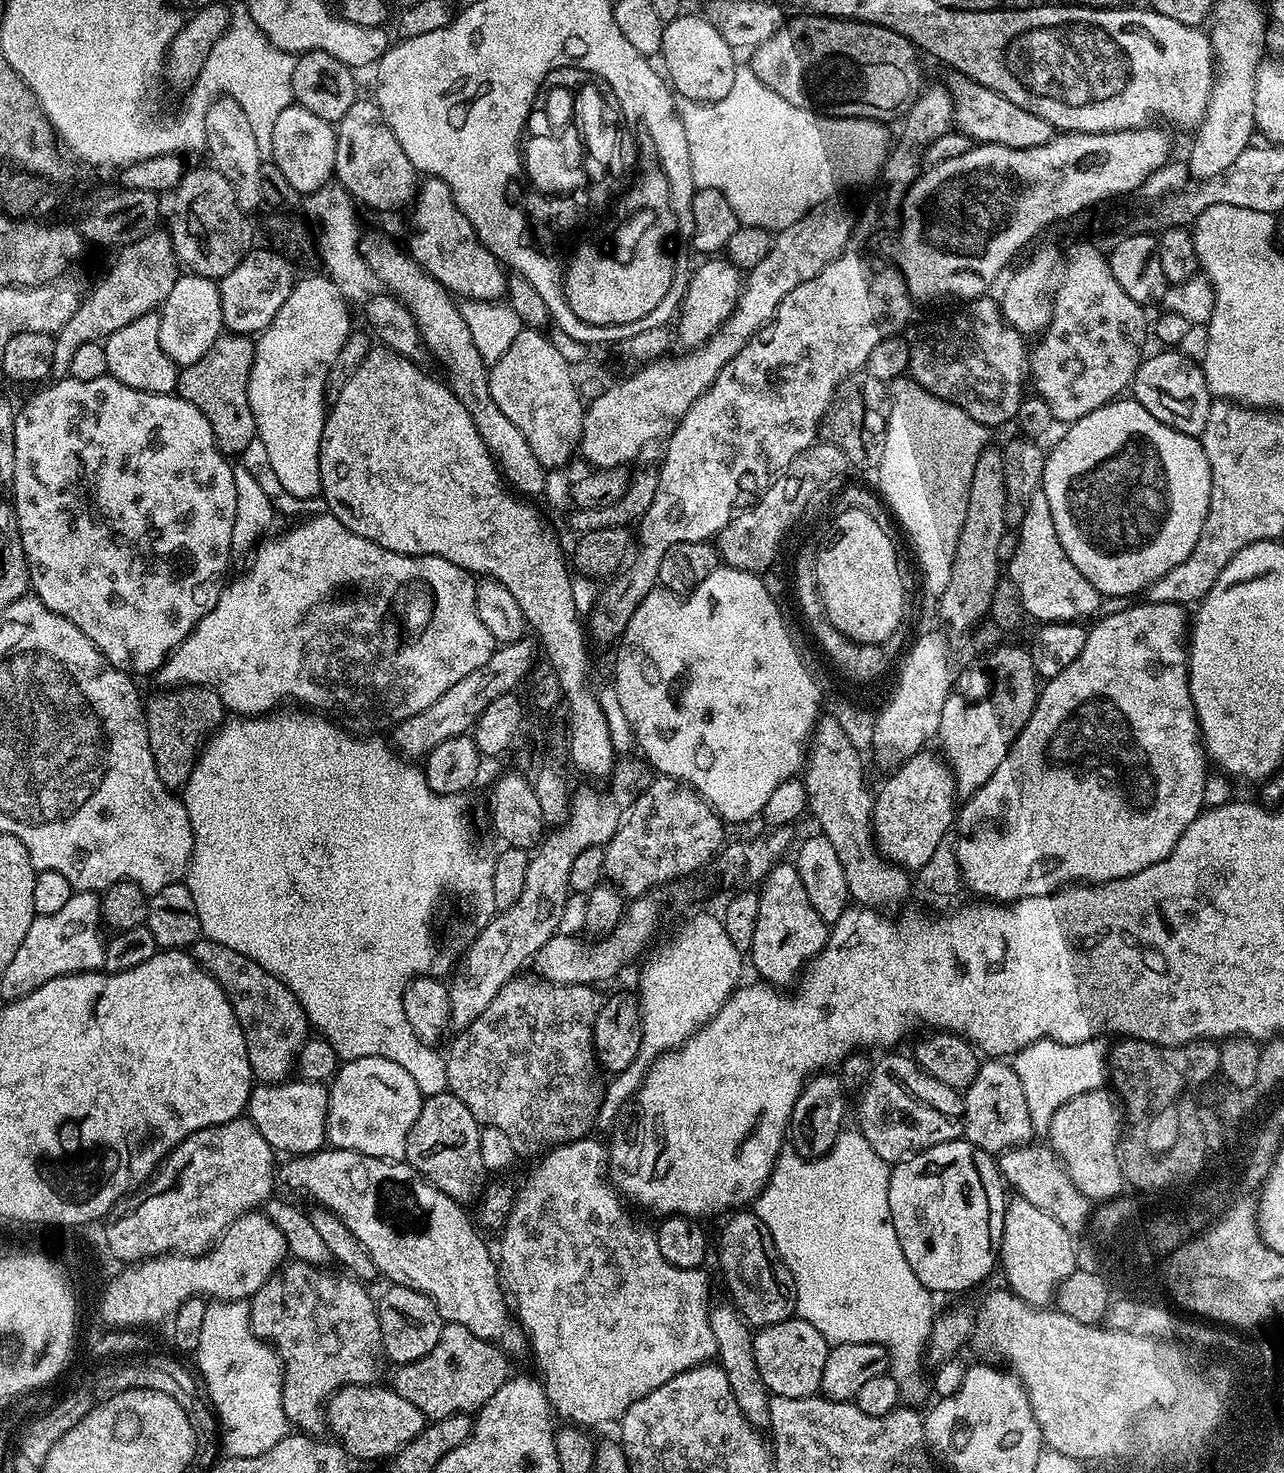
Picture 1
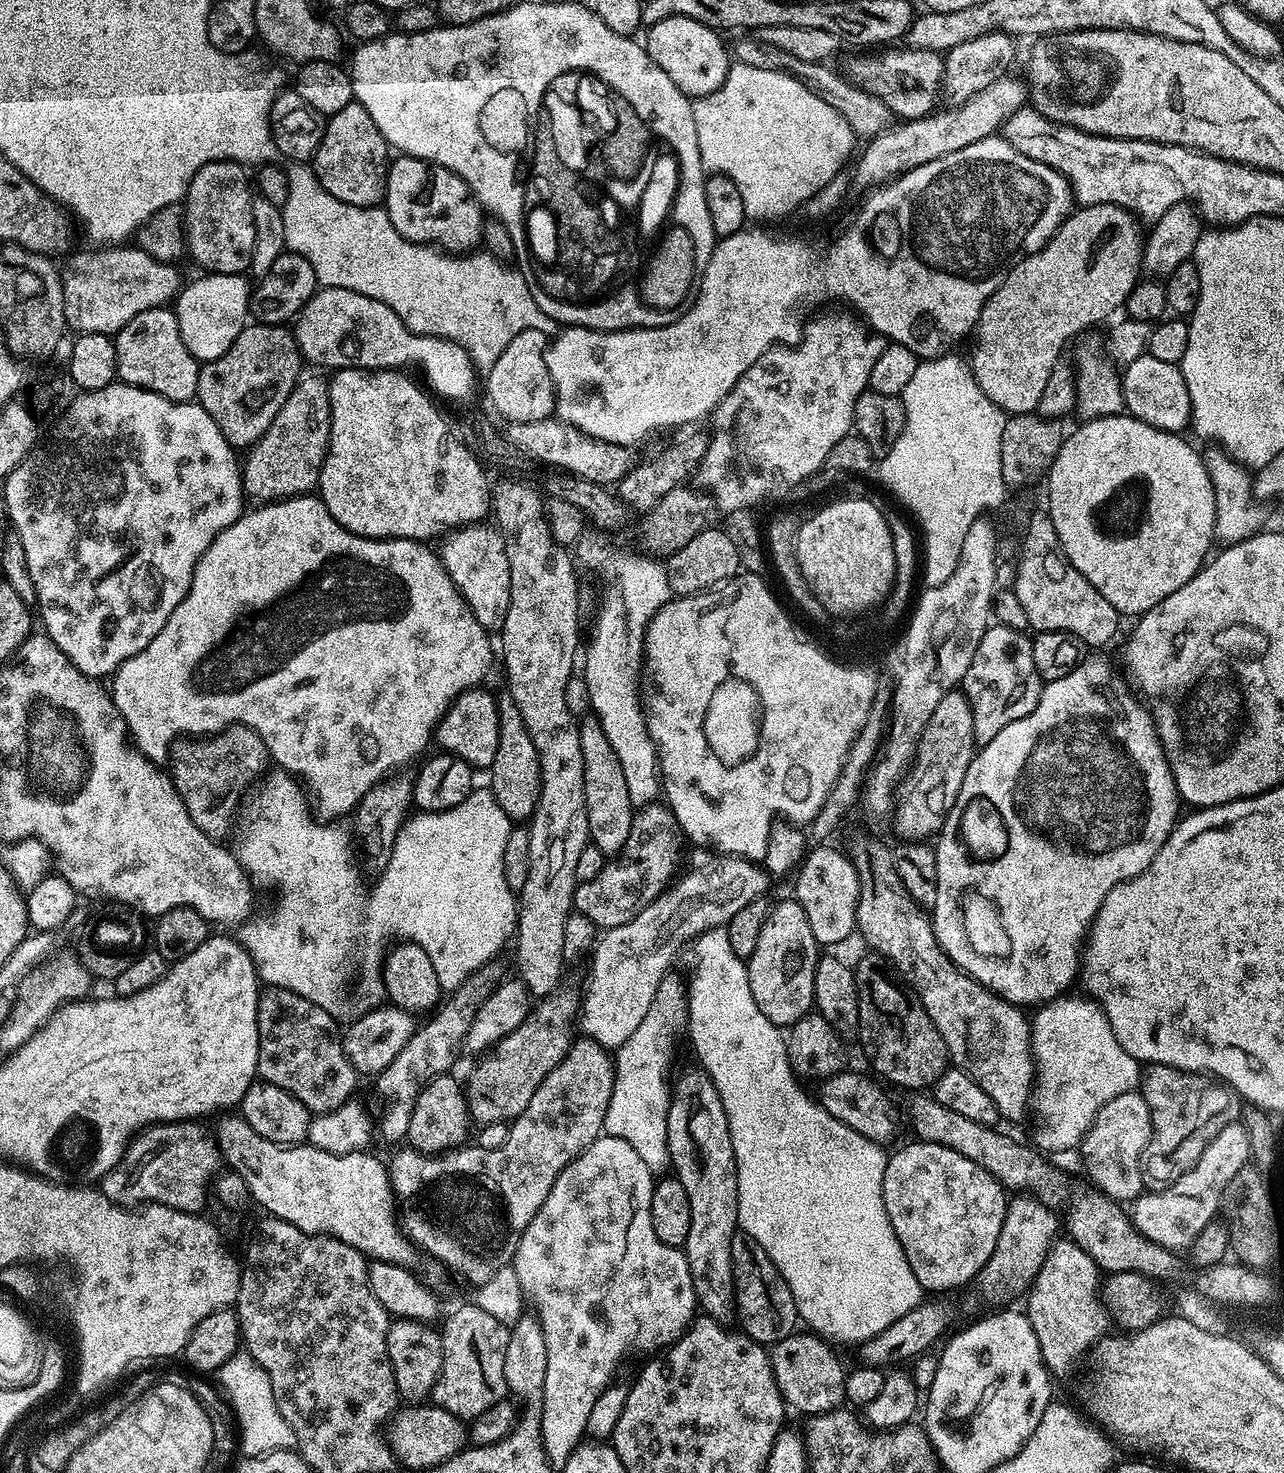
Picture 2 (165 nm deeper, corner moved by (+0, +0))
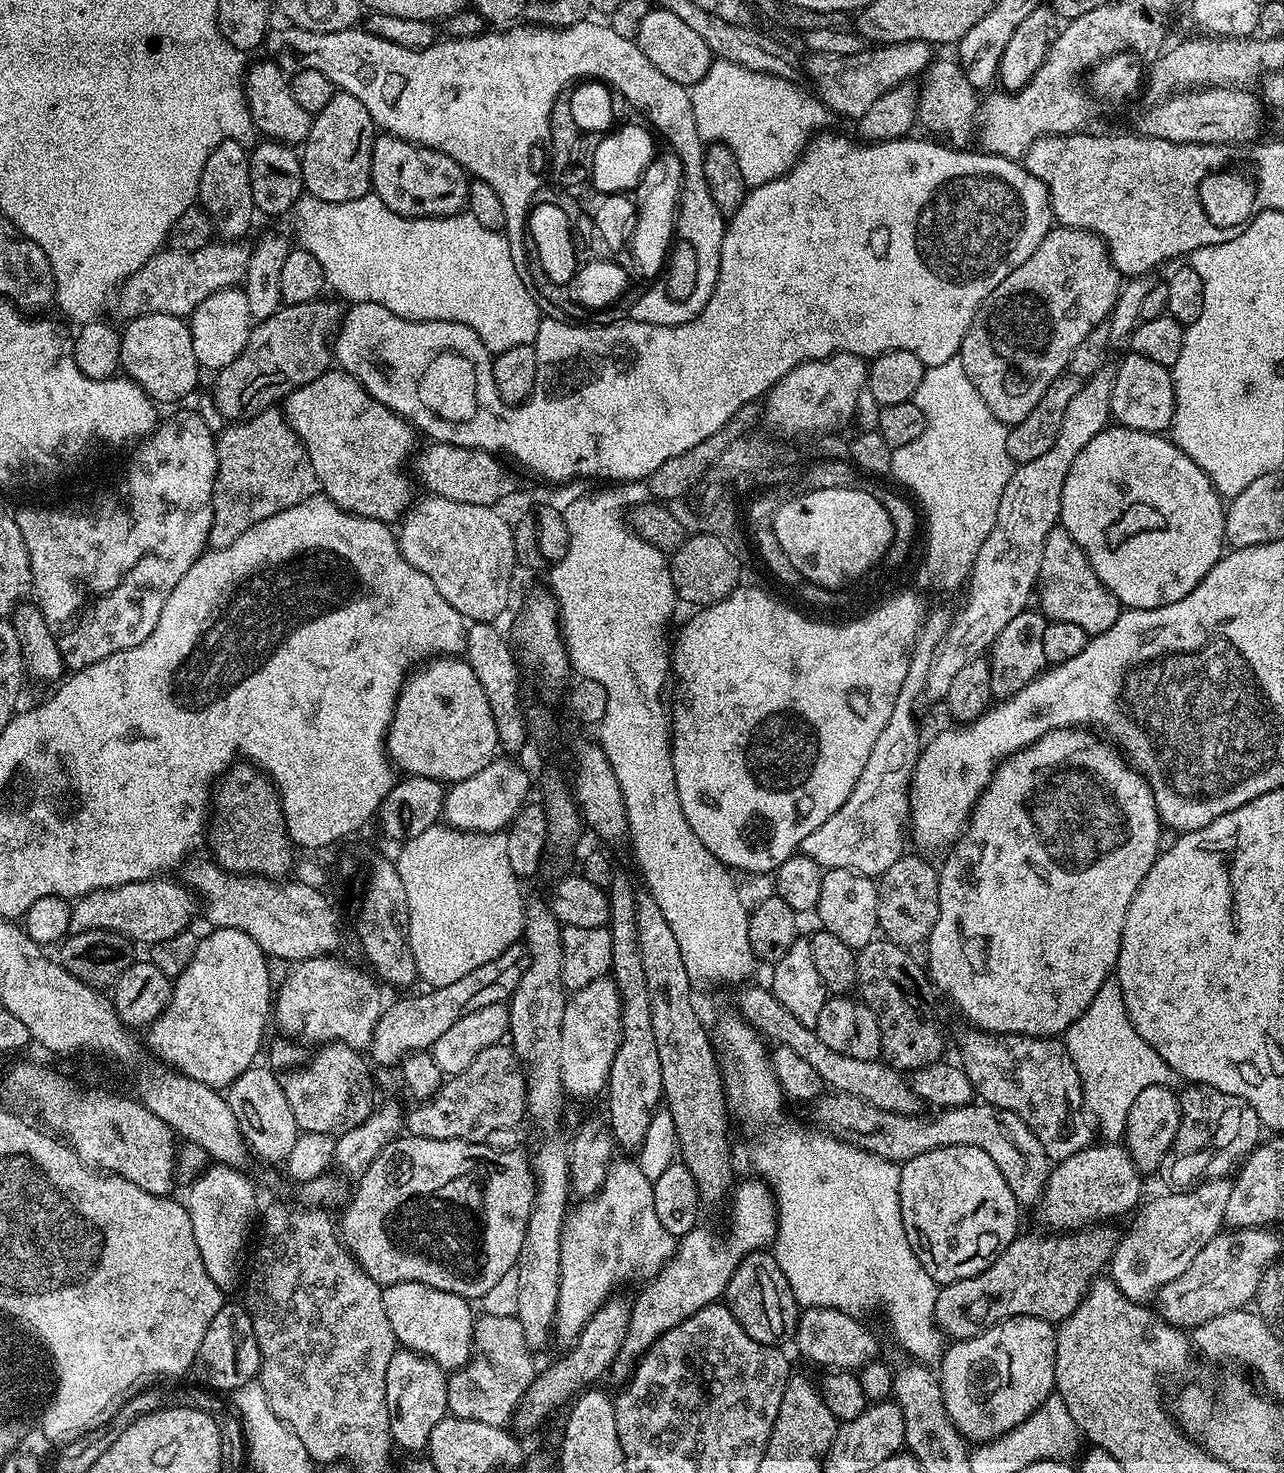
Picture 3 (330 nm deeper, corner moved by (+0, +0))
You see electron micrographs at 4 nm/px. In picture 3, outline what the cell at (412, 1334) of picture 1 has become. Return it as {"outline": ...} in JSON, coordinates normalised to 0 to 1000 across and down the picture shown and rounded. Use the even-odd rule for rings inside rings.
{"outline":[[[309,916],[304,922],[304,928],[301,929],[301,952],[304,960],[304,974],[309,984],[329,986],[333,982],[335,971],[349,958],[349,934],[337,923],[333,923],[324,918]]]}

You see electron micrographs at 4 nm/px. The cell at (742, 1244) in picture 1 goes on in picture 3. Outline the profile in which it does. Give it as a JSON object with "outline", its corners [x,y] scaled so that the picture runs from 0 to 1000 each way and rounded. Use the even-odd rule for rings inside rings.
{"outline":[[[598,849],[585,850],[581,851],[581,854],[578,854],[578,857],[575,857],[567,871],[565,887],[570,890],[572,895],[578,900],[578,903],[581,903],[581,906],[584,906],[584,908],[587,908],[587,911],[591,912],[610,913],[610,910],[613,907],[614,909],[621,901],[621,886],[615,876],[615,870],[612,870],[612,865],[609,865],[604,852]]]}

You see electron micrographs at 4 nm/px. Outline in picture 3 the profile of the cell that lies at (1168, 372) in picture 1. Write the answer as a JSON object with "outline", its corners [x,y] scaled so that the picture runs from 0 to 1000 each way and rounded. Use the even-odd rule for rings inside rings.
{"outline":[[[879,240],[869,250],[864,276],[865,284],[873,291],[882,291],[901,295],[909,294],[913,290],[913,284],[916,280],[916,268],[912,252],[902,248],[902,246],[896,246],[896,243]]]}

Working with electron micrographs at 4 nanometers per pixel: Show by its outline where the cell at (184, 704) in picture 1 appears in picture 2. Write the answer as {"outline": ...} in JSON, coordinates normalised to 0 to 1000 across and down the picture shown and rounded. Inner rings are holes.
{"outline":[[[181,490],[167,498],[138,502],[133,506],[129,521],[139,536],[139,542],[142,542],[145,547],[145,553],[148,553],[148,558],[151,558],[157,566],[171,572],[175,570],[174,568],[177,563],[178,566],[182,551],[188,542],[187,538],[203,526],[202,523],[210,516],[210,511],[206,505],[206,500],[197,494]]]}

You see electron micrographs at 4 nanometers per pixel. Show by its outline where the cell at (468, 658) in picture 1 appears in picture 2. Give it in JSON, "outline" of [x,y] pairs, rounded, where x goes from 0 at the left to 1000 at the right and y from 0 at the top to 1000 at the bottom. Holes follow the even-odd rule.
{"outline":[[[243,335],[235,337],[228,337],[227,338],[219,339],[217,341],[209,341],[205,344],[199,344],[199,346],[191,347],[184,354],[176,360],[173,360],[173,363],[170,363],[170,365],[167,365],[167,368],[160,373],[160,376],[157,376],[157,379],[153,382],[151,387],[151,392],[148,401],[145,403],[145,406],[142,406],[142,409],[139,409],[139,411],[136,414],[136,417],[132,417],[132,420],[129,420],[129,425],[126,425],[126,428],[123,428],[123,430],[111,440],[104,447],[101,447],[98,449],[95,449],[95,452],[90,454],[89,457],[89,462],[90,462],[90,467],[89,466],[89,475],[90,476],[90,481],[96,485],[97,490],[100,492],[101,502],[105,507],[109,508],[109,511],[119,519],[125,520],[130,517],[132,513],[132,506],[137,500],[141,498],[147,498],[149,500],[154,501],[158,498],[167,498],[172,494],[177,494],[181,490],[186,490],[192,492],[193,494],[197,494],[200,498],[206,500],[206,505],[208,506],[211,515],[216,516],[217,521],[225,525],[230,525],[238,533],[239,537],[241,538],[242,542],[249,545],[249,549],[255,554],[265,554],[273,552],[277,548],[277,545],[286,539],[292,532],[295,532],[300,527],[303,526],[309,520],[316,520],[319,516],[322,515],[330,507],[333,506],[333,502],[337,502],[338,496],[343,488],[349,483],[349,480],[364,468],[371,466],[375,464],[374,461],[380,456],[380,453],[383,451],[383,437],[381,430],[378,429],[375,424],[372,422],[372,420],[369,420],[369,417],[364,413],[364,410],[360,406],[360,403],[355,400],[354,395],[350,392],[350,390],[346,386],[346,381],[342,377],[340,377],[333,373],[333,369],[326,367],[290,367],[289,364],[280,364],[270,360],[262,354],[257,349],[257,346],[253,344],[252,339]]]}

